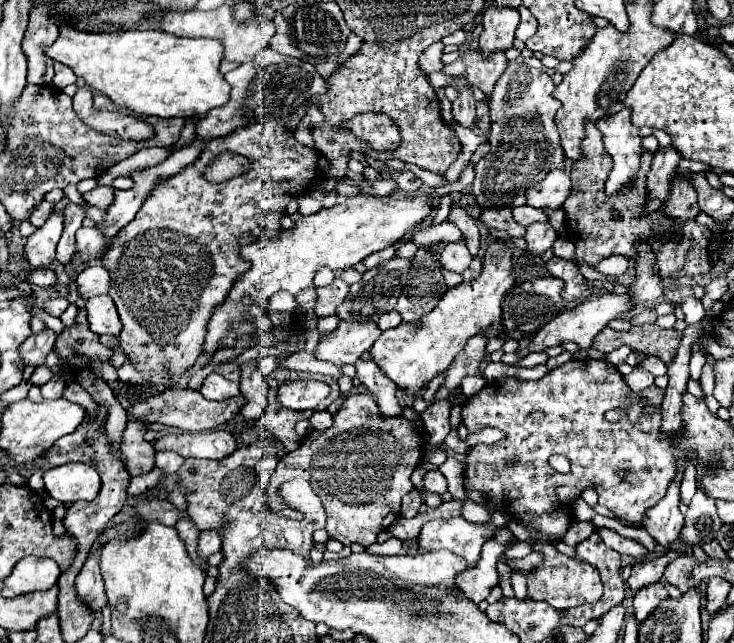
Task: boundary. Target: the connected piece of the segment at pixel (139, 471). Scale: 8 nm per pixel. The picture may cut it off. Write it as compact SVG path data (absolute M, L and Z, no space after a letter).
M128 420L122 432L122 454L130 476L148 474L154 468L154 446L144 440L148 424L142 420Z

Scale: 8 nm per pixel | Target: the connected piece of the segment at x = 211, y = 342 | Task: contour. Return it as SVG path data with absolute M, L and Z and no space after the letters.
M358 196L356 200L346 200L324 212L302 216L294 222L290 230L282 230L274 238L260 238L256 244L244 246L240 254L242 260L250 262L250 266L244 274L238 276L226 300L214 308L210 324L206 324L206 342L202 346L202 352L214 354L222 346L232 348L236 340L254 332L250 314L242 304L244 296L250 296L262 312L268 312L268 302L272 294L284 290L296 296L300 290L312 286L314 274L320 268L352 268L366 256L402 240L406 232L428 218L428 214L432 212L432 200L432 196L414 196L396 202L384 202L382 196Z

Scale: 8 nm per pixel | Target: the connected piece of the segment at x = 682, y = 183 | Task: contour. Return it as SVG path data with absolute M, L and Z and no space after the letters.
M678 172L674 178L670 200L664 208L666 214L674 220L680 220L680 222L694 220L696 218L696 206L698 206L698 202L696 202L694 188L688 184L686 178L682 178L682 172Z

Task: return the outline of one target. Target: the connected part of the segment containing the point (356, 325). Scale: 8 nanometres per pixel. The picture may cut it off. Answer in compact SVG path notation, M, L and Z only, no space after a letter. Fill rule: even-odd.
M340 322L332 334L320 338L314 356L342 368L354 364L362 352L368 352L380 334L382 332L374 322Z

